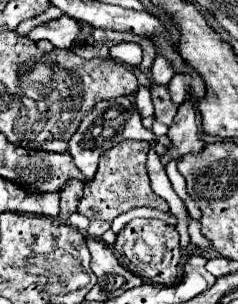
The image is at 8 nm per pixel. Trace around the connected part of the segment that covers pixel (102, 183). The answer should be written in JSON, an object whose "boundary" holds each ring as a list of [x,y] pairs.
{"boundary":[[[122,140],[108,152],[100,156],[100,166],[92,182],[84,186],[84,196],[80,200],[78,212],[86,216],[88,220],[108,220],[112,222],[118,214],[128,212],[136,206],[150,206],[150,208],[160,208],[162,212],[170,214],[170,208],[166,200],[158,198],[152,188],[150,188],[150,178],[146,172],[146,154],[148,154],[148,142],[144,140]]]}

